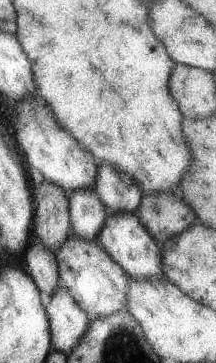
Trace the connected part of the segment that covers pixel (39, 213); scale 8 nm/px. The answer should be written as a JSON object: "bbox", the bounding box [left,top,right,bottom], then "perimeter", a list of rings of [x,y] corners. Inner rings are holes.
{"bbox":[32,177,72,251],"perimeter":[[[37,177],[33,183],[32,193],[36,196],[37,207],[34,209],[34,220],[32,233],[37,241],[48,246],[50,250],[56,251],[62,246],[71,232],[72,222],[69,214],[69,196],[62,186],[56,186],[41,177]]]}

